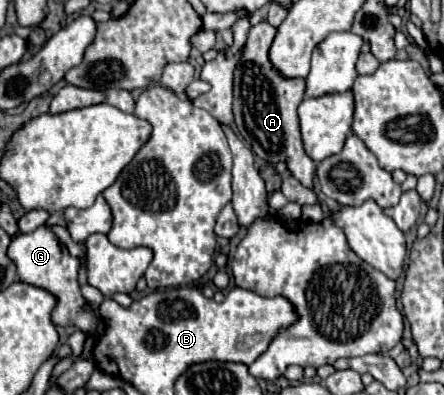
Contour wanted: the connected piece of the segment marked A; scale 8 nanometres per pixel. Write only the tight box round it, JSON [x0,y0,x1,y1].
[233,22,315,188]

